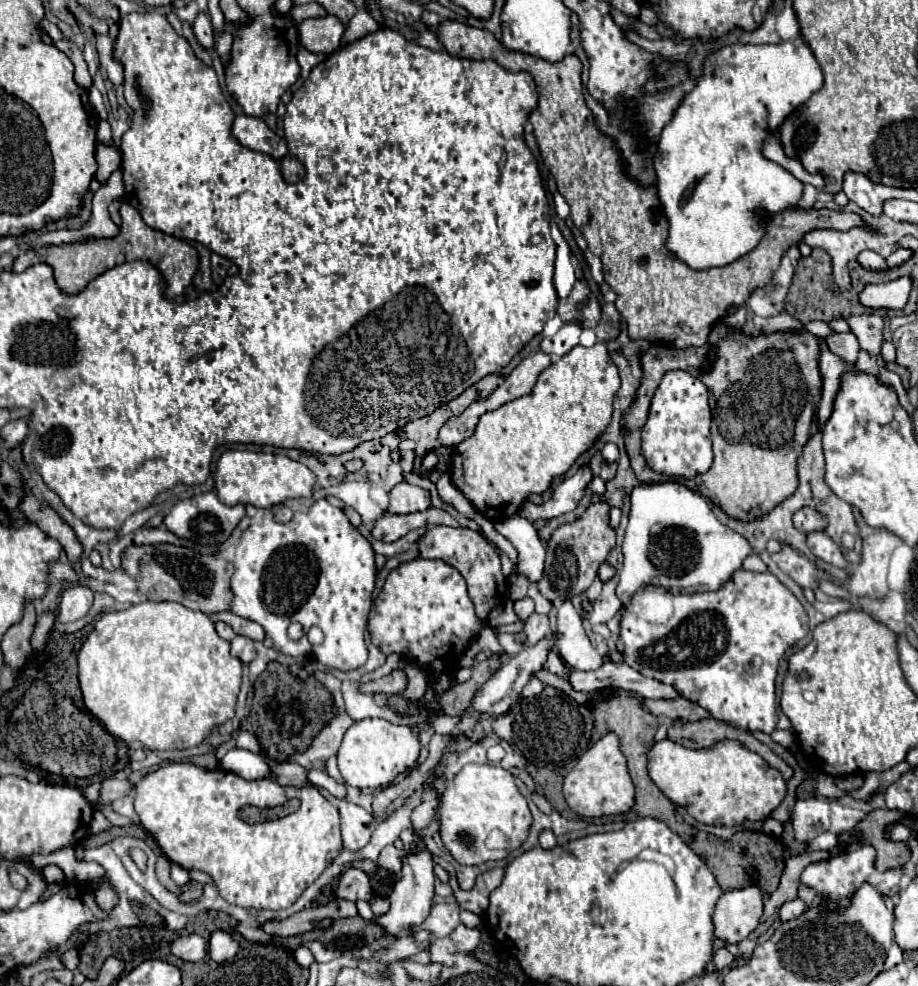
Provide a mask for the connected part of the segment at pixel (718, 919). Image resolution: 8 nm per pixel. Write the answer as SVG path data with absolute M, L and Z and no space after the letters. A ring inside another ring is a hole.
M758 886L724 892L712 918L714 938L720 938L726 944L738 944L754 932L760 916L762 894Z

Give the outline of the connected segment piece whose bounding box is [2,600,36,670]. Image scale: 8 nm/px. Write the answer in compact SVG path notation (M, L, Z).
M26 600L22 620L16 622L14 626L10 626L8 632L4 634L4 640L2 640L4 662L16 670L20 670L26 664L28 656L32 654L30 636L34 632L34 624L36 624L36 612L34 612L32 602Z

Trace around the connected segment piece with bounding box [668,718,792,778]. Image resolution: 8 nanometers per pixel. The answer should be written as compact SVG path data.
M706 718L706 720L698 720L698 722L674 720L674 724L668 728L668 740L674 740L686 748L710 748L718 740L726 740L726 738L740 740L746 748L760 754L772 768L778 768L782 772L782 776L786 776L786 778L792 776L792 768L780 756L776 756L768 746L760 744L748 730L736 728L732 724L726 724L726 722L720 722L714 718Z

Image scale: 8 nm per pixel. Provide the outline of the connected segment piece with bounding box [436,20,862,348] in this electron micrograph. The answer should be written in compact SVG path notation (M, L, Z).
M446 20L436 36L450 56L470 60L492 58L508 72L532 72L538 86L538 108L532 112L530 124L534 126L542 162L556 178L558 192L568 202L574 226L588 238L588 250L600 258L604 280L618 296L614 306L626 318L632 340L662 340L676 348L706 344L712 324L726 316L732 306L742 306L754 288L770 284L784 252L792 244L798 244L806 232L816 228L850 230L862 224L858 214L826 208L792 208L778 214L758 210L756 214L762 216L766 232L752 252L722 268L692 270L666 248L669 224L656 198L656 186L640 188L624 176L612 142L594 128L592 112L586 108L582 96L582 64L574 54L552 64L536 56L506 50L492 32L454 20Z

